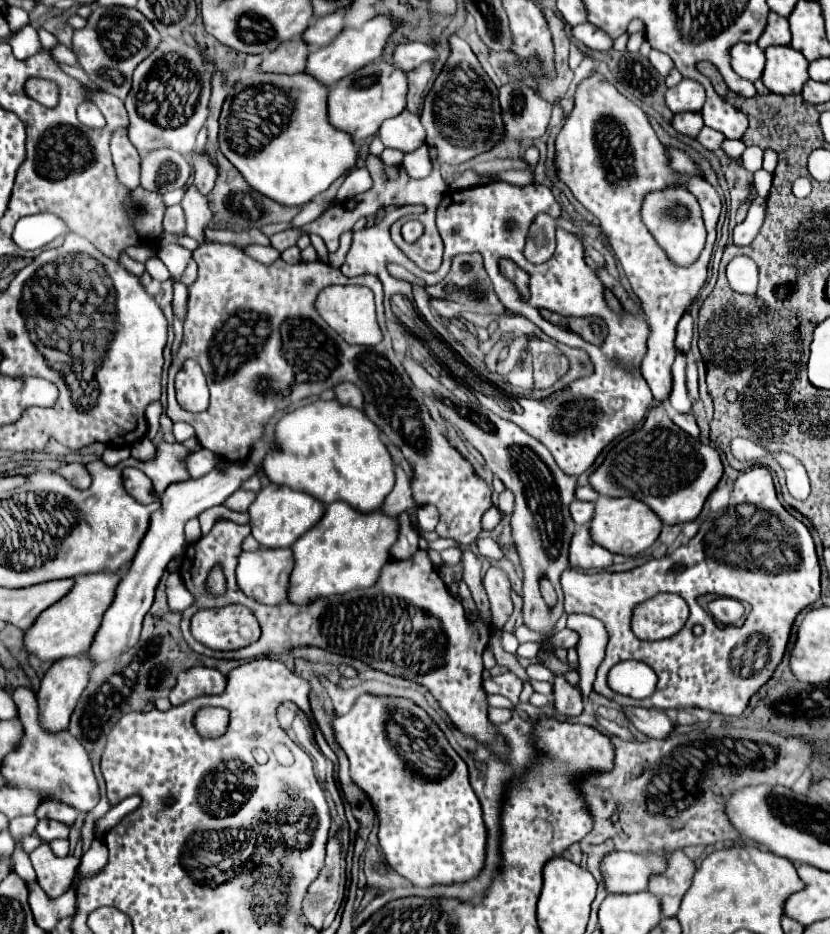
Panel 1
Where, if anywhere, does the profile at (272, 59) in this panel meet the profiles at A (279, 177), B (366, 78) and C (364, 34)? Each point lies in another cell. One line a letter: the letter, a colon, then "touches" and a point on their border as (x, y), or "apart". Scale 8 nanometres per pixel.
A: touches (281, 73)
B: apart
C: touches (305, 60)

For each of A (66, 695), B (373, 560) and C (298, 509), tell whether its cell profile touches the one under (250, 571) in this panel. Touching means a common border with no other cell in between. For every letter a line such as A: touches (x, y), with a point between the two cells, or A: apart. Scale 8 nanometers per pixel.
A: apart
B: touches (289, 573)
C: touches (275, 547)

